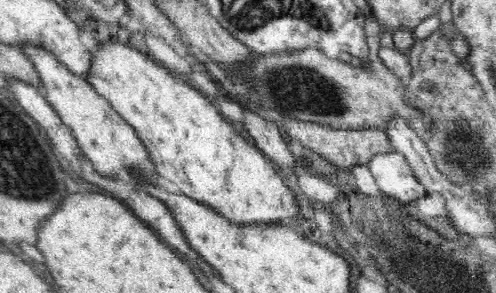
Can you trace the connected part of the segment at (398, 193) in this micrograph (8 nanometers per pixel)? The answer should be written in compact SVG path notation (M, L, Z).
M384 152L372 156L369 169L379 190L395 197L406 206L427 194L425 186L416 178L406 157L400 152Z

